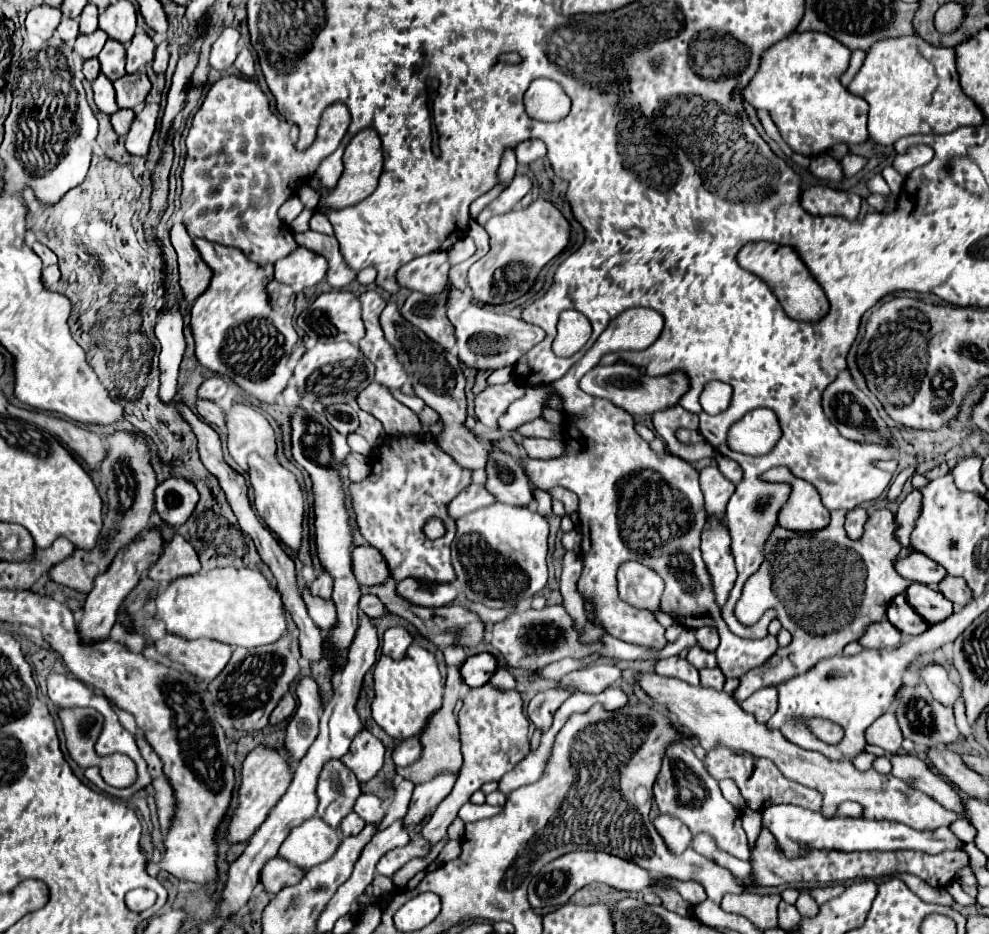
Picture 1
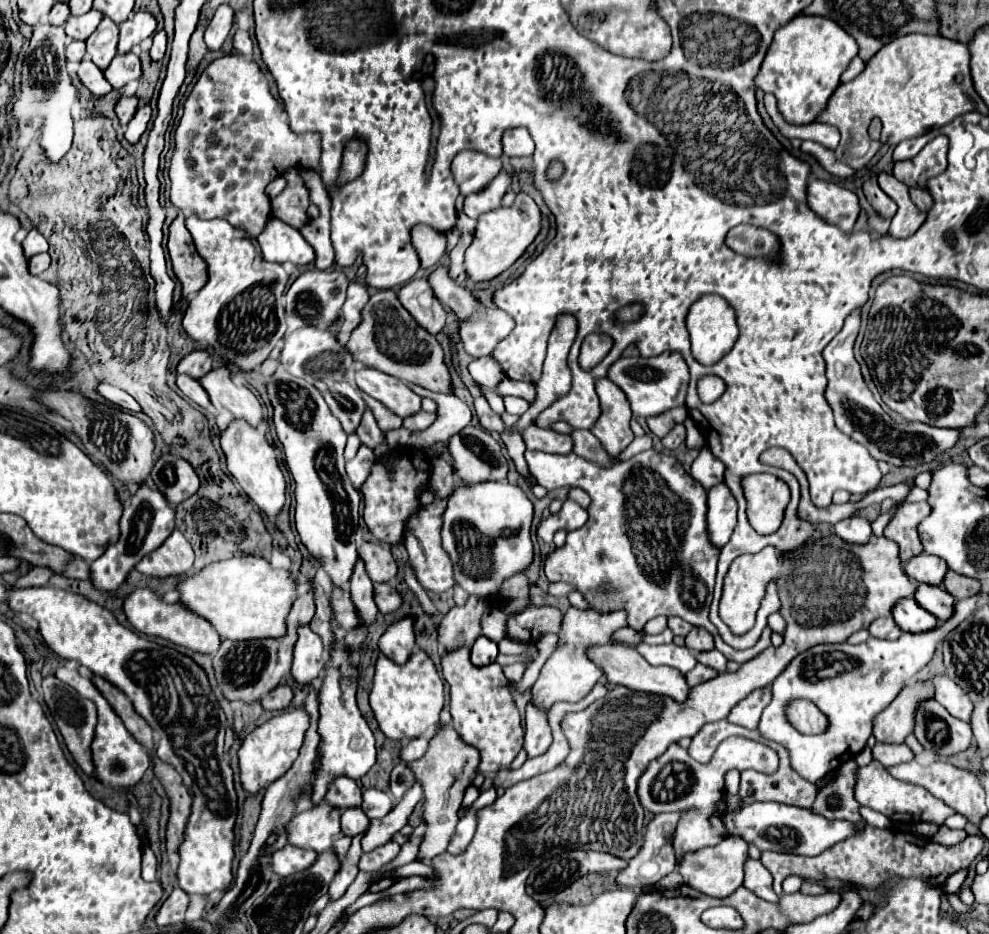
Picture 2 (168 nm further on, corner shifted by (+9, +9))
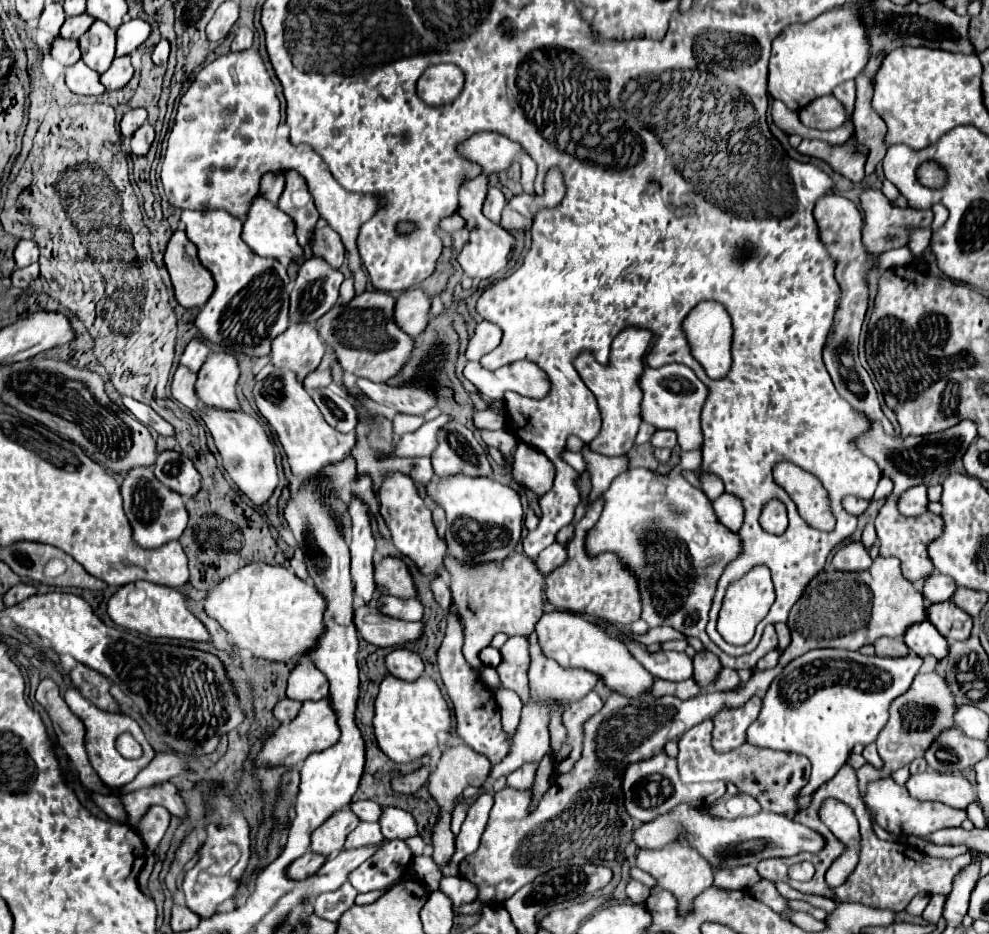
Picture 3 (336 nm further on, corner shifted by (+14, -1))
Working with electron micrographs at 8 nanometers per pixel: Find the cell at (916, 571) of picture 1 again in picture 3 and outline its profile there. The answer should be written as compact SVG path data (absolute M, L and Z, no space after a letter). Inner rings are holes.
M930 574L924 578L924 586L922 586L922 596L928 602L944 602L950 600L952 594L956 590L956 582L950 576L942 576L942 574Z

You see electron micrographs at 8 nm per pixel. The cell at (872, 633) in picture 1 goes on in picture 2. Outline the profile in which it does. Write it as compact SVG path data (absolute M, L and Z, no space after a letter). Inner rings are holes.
M887 616L887 618L879 618L879 620L875 620L875 622L869 626L869 634L871 634L873 638L897 640L897 638L903 634L903 630L895 624L895 620L893 620L891 616Z

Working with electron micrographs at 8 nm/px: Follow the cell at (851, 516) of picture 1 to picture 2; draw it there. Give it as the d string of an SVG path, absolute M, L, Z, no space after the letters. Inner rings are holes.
M851 516L843 522L837 522L833 532L847 544L865 544L865 540L871 538L871 524L865 518Z

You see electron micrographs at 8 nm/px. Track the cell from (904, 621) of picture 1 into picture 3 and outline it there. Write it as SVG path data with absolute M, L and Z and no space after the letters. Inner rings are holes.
M928 620L910 626L904 632L904 644L918 656L932 654L938 660L942 660L946 656L946 640L940 636L940 632Z

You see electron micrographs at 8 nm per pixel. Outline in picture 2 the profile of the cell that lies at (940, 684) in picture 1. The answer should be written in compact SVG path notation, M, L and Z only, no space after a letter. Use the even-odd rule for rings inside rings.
M945 674L937 676L931 680L935 686L935 700L945 706L949 710L949 714L953 714L959 720L969 722L971 720L971 712L973 712L973 704L967 698L967 694Z

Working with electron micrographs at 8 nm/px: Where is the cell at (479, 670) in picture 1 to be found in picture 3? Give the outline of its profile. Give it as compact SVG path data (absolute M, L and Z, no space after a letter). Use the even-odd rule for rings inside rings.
M484 648L482 652L480 652L480 660L482 660L482 664L484 666L492 666L492 668L496 668L498 664L500 664L500 652L496 650L496 648Z

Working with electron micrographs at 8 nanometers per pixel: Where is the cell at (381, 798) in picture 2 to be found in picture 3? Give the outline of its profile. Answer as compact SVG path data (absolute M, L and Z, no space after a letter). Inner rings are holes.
M382 806L382 814L380 814L380 830L382 836L388 840L404 840L410 836L416 836L416 822L414 818L400 810L400 808L392 808L392 806Z

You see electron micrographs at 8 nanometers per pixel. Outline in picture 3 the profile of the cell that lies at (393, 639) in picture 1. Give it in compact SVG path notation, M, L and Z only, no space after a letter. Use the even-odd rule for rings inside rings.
M396 648L386 656L386 668L396 678L414 680L414 678L422 676L424 662L416 652L412 652L408 648Z

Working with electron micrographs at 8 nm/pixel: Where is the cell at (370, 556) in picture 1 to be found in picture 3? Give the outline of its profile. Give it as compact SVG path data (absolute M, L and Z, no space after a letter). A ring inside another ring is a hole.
M388 556L382 562L376 562L374 580L376 580L376 590L380 590L382 594L390 594L396 598L414 598L416 596L408 568L398 558Z

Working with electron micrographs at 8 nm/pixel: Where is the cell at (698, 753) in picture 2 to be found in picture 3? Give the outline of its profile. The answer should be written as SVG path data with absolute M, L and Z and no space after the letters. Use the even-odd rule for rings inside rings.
M702 722L688 730L682 740L678 742L680 754L678 754L678 770L682 782L732 782L742 794L750 794L752 798L758 798L762 810L778 812L778 814L794 814L798 810L798 796L802 786L806 784L806 778L810 776L810 760L806 756L794 754L794 752L778 752L760 748L754 744L742 744L738 750L730 750L726 754L720 754L712 746L712 722ZM766 768L770 768L770 776L766 774ZM760 774L760 776L756 776Z

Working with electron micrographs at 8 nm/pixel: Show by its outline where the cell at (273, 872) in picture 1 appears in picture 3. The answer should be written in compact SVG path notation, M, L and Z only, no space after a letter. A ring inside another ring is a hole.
M306 852L306 854L302 854L300 858L296 858L296 860L286 868L286 874L288 874L288 878L292 878L292 880L304 880L304 878L316 874L318 868L320 868L324 862L326 862L324 856L314 854L314 852Z

